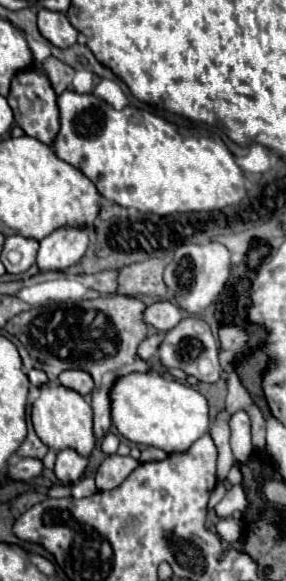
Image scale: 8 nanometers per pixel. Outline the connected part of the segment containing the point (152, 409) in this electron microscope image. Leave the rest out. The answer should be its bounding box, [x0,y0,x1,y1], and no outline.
[111,373,209,453]

